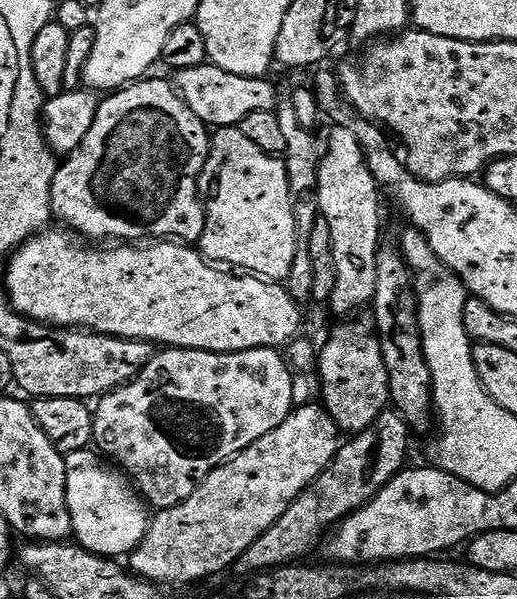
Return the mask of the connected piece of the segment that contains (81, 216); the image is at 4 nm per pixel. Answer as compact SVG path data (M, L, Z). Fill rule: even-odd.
M142 78L134 83L126 84L124 88L106 95L98 103L95 122L91 122L91 130L87 130L87 138L74 152L62 159L56 165L51 182L51 212L54 217L62 220L60 223L66 229L72 230L82 237L93 242L109 242L114 236L117 242L145 242L150 238L189 238L193 236L200 238L205 225L205 205L199 195L199 177L205 162L205 157L209 154L211 147L211 132L200 118L185 105L185 100L172 83L165 80L153 80L154 78Z

